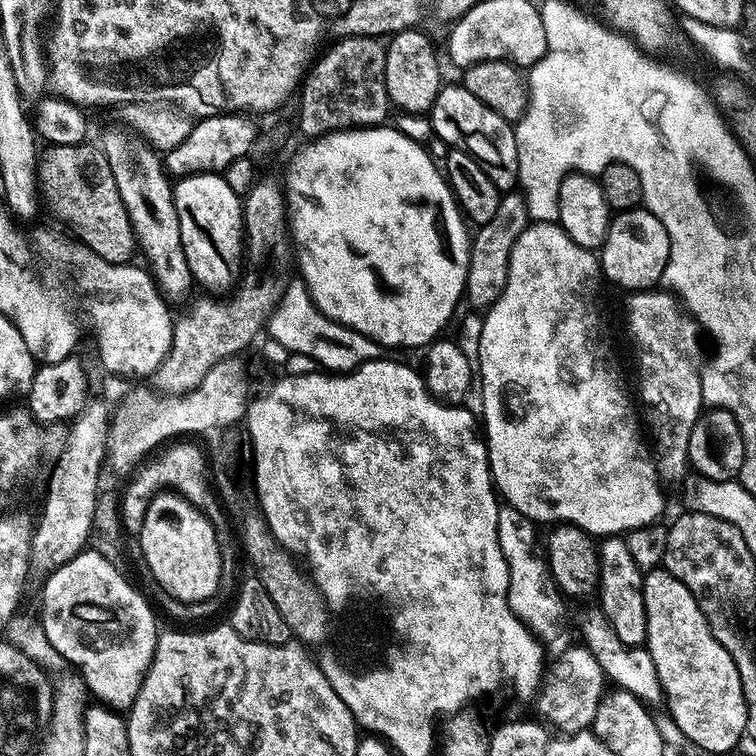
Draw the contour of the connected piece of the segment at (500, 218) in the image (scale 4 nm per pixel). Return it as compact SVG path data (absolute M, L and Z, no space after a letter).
M519 191L503 193L498 202L498 210L490 222L479 225L472 236L470 262L466 274L466 300L473 309L487 310L492 307L506 286L506 278L510 274L510 250L514 250L514 242L518 242L518 234L529 226L528 202Z

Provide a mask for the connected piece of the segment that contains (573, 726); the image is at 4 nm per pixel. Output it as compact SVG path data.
M577 646L566 649L553 664L551 661L546 672L546 681L538 696L540 712L545 716L543 719L553 729L564 734L591 729L598 714L598 706L606 694L604 684L606 685L606 677L602 666L598 666L598 658L594 658L594 654L590 654L588 648Z

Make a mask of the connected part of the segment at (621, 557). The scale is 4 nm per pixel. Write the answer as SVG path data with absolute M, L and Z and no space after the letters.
M620 536L607 537L599 545L598 551L600 553L599 611L604 613L604 617L610 622L614 634L618 634L622 643L631 648L639 648L648 639L644 573L636 565L634 558L630 558L630 550Z

